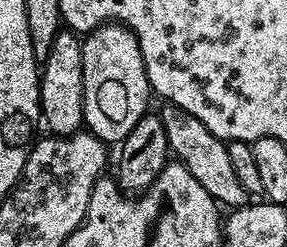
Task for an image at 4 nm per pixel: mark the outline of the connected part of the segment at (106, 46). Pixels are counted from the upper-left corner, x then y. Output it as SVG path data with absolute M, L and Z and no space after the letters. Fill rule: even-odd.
M108 21L103 26L96 26L81 38L81 55L83 56L83 108L84 125L89 133L100 138L106 144L119 144L139 124L139 120L150 109L151 91L143 56L139 52L139 40L132 32L119 22Z

